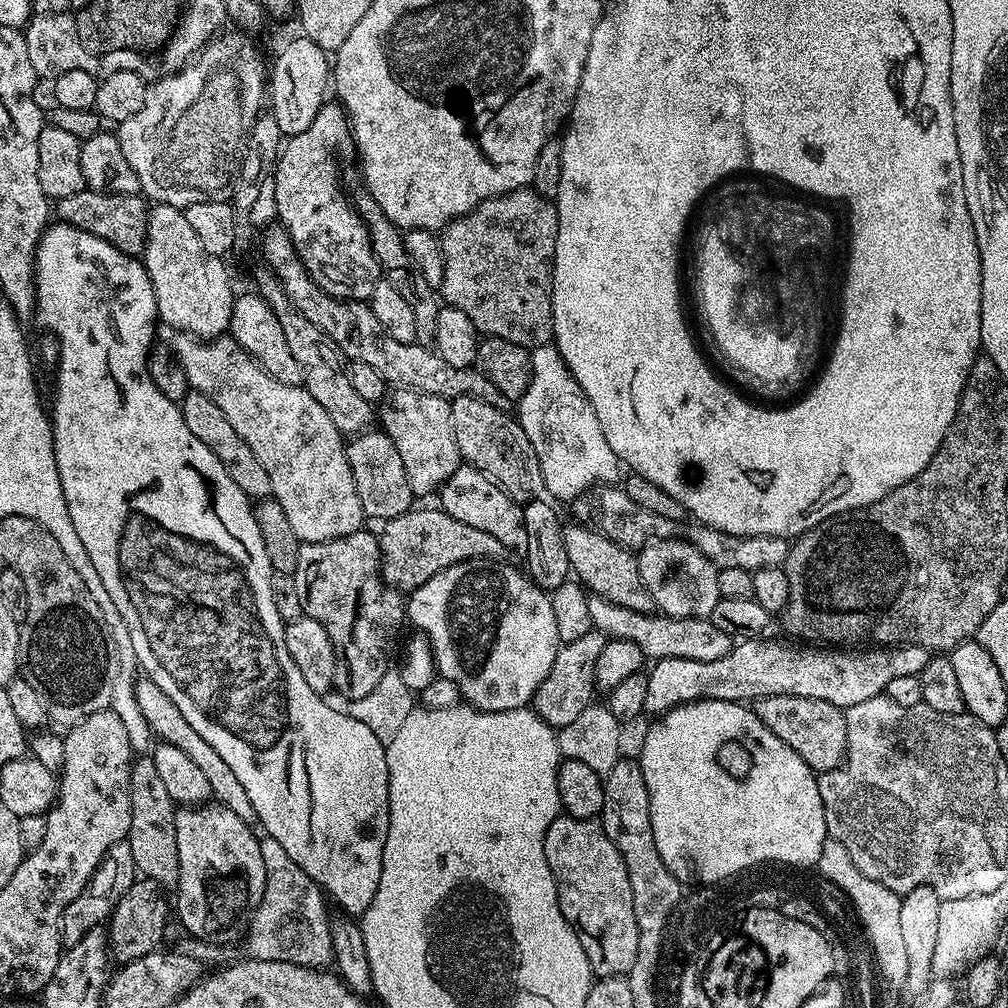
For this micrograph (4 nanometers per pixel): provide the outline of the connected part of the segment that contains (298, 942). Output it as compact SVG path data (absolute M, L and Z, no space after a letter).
M265 835L260 840L260 849L262 862L266 862L266 886L247 921L247 955L253 960L281 960L301 964L303 968L323 969L327 965L324 963L333 959L332 924L328 920L325 893L274 838Z

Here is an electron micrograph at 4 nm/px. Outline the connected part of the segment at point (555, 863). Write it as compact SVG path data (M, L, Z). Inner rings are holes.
M561 814L550 822L544 839L546 862L552 871L558 894L558 906L572 924L586 950L586 962L590 962L593 977L624 976L632 971L634 958L638 958L638 922L634 918L634 894L630 890L630 874L626 874L626 862L618 854L618 846L610 842L603 823L593 818L583 820Z

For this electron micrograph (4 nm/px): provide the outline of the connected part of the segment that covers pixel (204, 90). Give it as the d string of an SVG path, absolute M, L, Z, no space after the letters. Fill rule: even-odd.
M231 31L209 40L194 59L179 70L149 83L142 110L119 121L115 129L122 154L126 154L130 170L138 174L140 192L149 201L183 210L199 200L228 200L231 197L248 133L262 111L260 103L266 100L266 60L264 64L259 50L251 48L239 31Z

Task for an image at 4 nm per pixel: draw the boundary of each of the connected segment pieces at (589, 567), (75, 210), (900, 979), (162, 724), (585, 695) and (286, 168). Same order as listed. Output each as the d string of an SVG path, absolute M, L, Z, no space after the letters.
M572 522L572 525L564 528L564 545L575 579L586 586L591 595L606 598L618 606L626 606L626 610L651 614L657 611L656 604L644 589L636 556L629 549L579 522Z
M85 190L78 194L70 194L66 198L55 201L54 212L61 221L73 224L76 228L86 230L122 250L122 254L143 257L148 233L148 214L150 204L143 195L110 194L109 192L93 192Z
M831 838L825 840L822 854L815 867L818 869L819 875L830 881L834 887L839 888L845 897L855 899L856 904L860 907L860 912L863 912L868 931L872 933L873 944L876 944L876 952L879 952L880 965L883 965L884 972L887 972L891 981L898 986L907 985L906 945L902 939L901 929L901 893L874 882L874 878L866 878L866 874L862 874L862 870L858 870L858 866L854 866L854 858L850 858L850 850L846 850L846 846L842 846L842 842Z
M140 678L137 682L136 708L140 711L141 718L148 723L149 730L157 736L157 741L178 746L178 750L182 750L182 754L186 754L190 762L197 764L198 770L202 770L203 776L206 777L206 782L210 782L212 796L217 801L222 802L224 807L234 810L234 814L238 814L238 818L245 820L249 826L257 823L254 806L250 806L250 797L242 787L242 782L238 782L236 775L230 771L230 766L222 762L222 757L216 753L214 746L210 746L210 742L206 742L206 738L202 738L202 734L198 734L198 730L194 730L194 726L190 726L186 718L182 718L182 710L178 710L178 706L174 706L174 702L170 702L170 698L162 694L162 690L153 680Z
M595 630L582 634L582 638L574 638L574 642L561 644L558 650L558 658L554 658L554 666L550 666L550 674L546 674L546 682L538 686L534 701L534 710L554 729L562 729L570 726L582 710L593 703L597 695L594 668L598 666L598 654L602 654L602 646L605 642L603 632Z
M325 102L318 114L314 114L314 122L310 122L310 126L306 126L306 130L302 130L302 134L294 134L287 137L286 143L279 149L276 164L276 185L272 188L272 196L276 199L276 216L275 219L281 226L288 231L290 242L294 244L294 250L298 254L298 258L302 262L302 266L306 268L310 274L310 278L314 278L314 282L322 290L326 290L326 294L330 294L339 300L359 300L367 302L372 297L374 286L380 283L382 277L380 267L374 258L374 250L370 246L368 231L366 230L362 218L352 209L352 201L348 199L345 189L342 187L342 176L340 180L340 160L344 160L348 155L353 155L354 141L352 138L352 126L348 123L348 114L344 111L343 104L339 102Z

